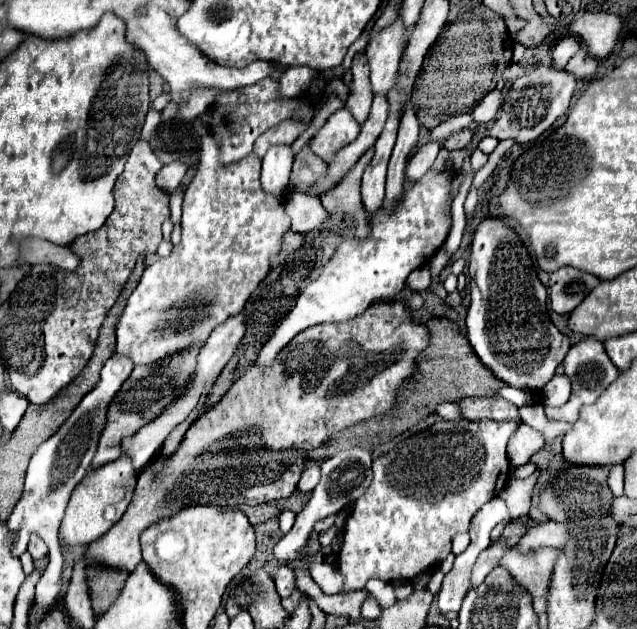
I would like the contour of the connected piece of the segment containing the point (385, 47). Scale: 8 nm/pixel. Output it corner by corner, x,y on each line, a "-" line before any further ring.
400,17
396,19
394,25
388,29
382,29
372,43
366,49
368,63
370,63
370,83
372,83
372,93
374,95
388,95
388,91
394,87
394,79
398,73
398,63
402,57
402,35
404,35
404,25

